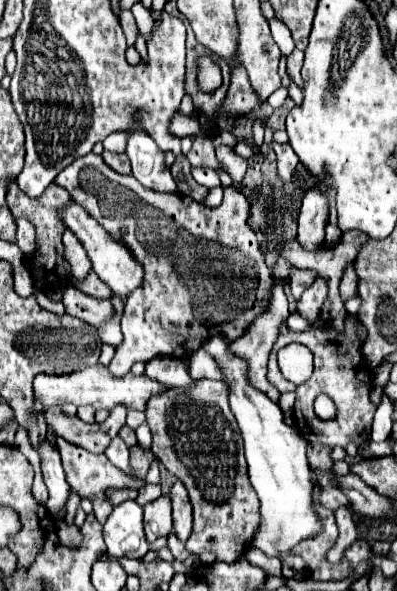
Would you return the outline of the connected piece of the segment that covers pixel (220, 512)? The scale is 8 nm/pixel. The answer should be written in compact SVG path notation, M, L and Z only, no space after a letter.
M200 379L192 389L170 389L150 399L146 421L152 429L152 453L184 483L194 509L194 529L186 549L194 555L212 551L218 561L232 563L246 551L258 527L260 503L246 477L242 435L228 405L228 387Z

